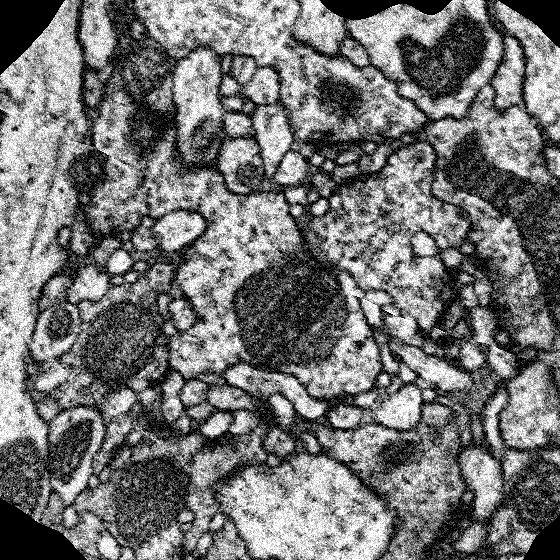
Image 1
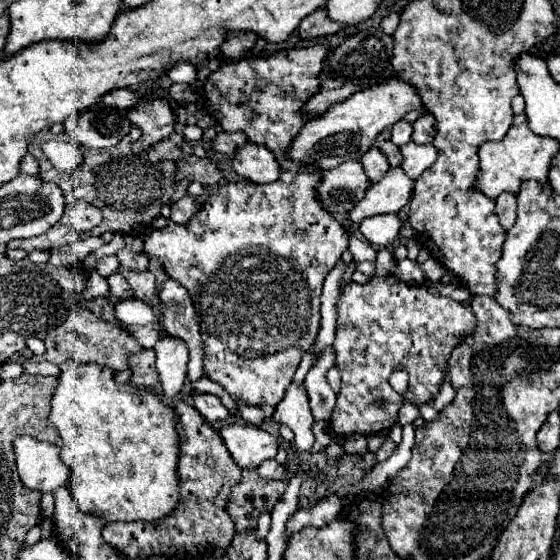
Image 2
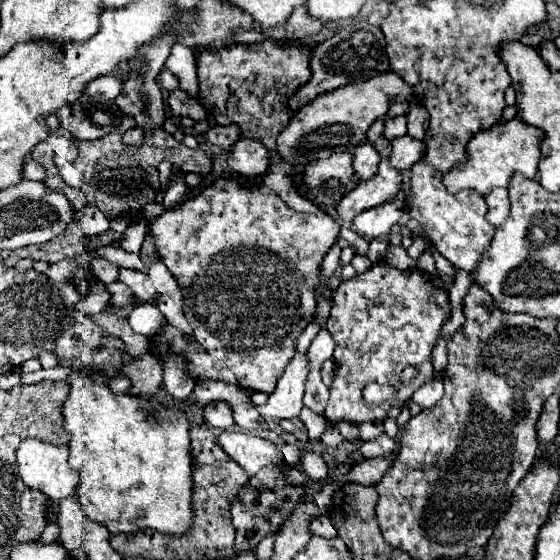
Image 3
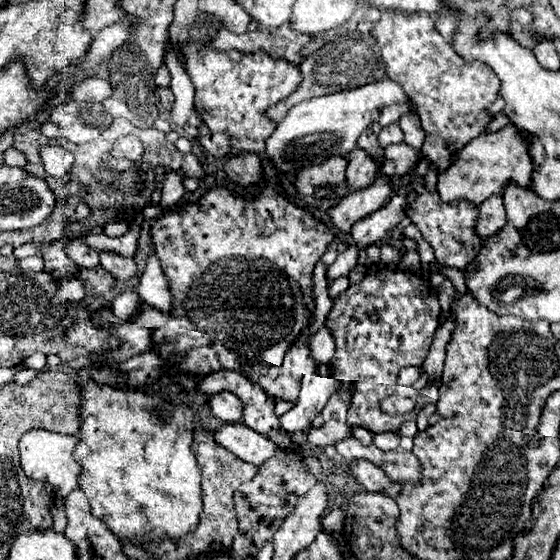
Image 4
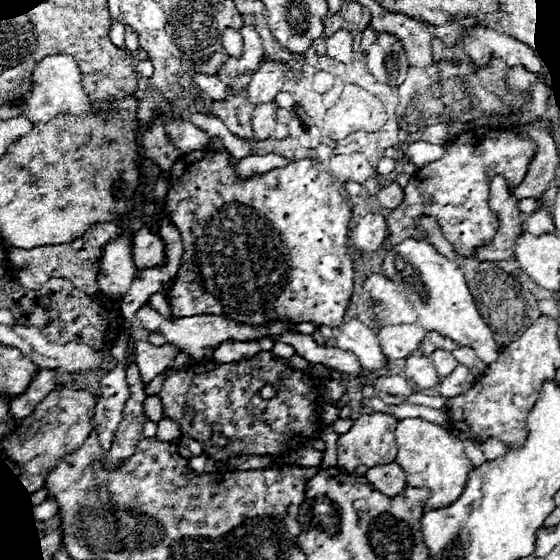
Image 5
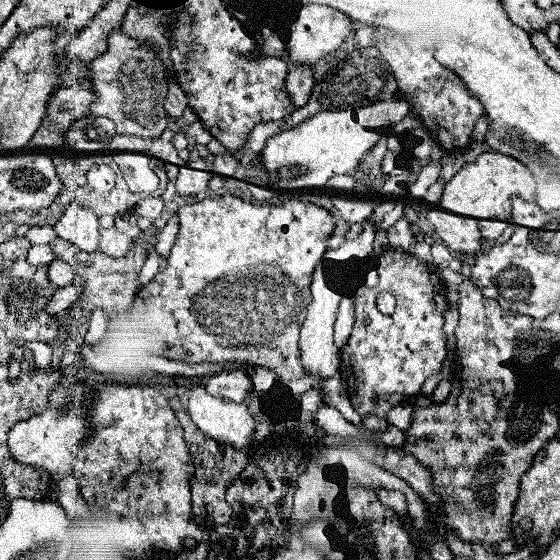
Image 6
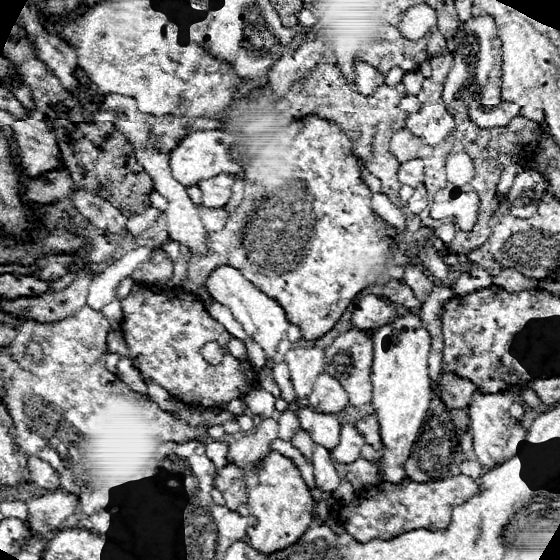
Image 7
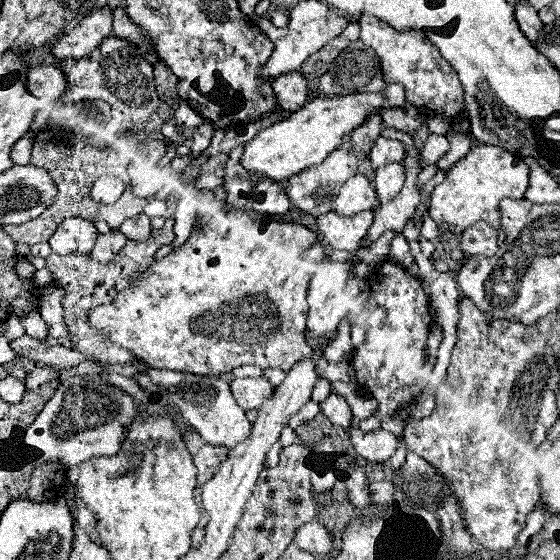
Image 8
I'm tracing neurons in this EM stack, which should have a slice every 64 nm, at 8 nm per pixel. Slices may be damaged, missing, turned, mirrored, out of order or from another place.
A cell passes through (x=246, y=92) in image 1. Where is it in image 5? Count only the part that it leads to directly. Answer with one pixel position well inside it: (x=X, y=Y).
(x=418, y=369)

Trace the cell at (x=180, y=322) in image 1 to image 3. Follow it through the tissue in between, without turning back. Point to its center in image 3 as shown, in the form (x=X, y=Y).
(x=175, y=194)

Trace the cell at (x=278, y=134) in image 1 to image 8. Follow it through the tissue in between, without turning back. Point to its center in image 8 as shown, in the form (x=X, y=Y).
(x=342, y=233)

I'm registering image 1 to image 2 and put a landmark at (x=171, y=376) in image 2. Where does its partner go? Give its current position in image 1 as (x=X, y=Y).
(x=297, y=429)

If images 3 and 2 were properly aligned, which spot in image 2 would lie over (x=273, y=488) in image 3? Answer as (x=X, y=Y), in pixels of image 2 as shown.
(x=266, y=479)

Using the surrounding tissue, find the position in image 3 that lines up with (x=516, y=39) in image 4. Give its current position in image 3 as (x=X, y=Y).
(x=520, y=33)

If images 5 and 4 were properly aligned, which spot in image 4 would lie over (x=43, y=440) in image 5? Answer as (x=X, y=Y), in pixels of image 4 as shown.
(x=389, y=552)

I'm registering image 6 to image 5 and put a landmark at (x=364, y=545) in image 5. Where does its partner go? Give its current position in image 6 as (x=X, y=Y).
(x=558, y=257)

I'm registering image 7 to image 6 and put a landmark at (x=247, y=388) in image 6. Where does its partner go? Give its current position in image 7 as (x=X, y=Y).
(x=208, y=194)

